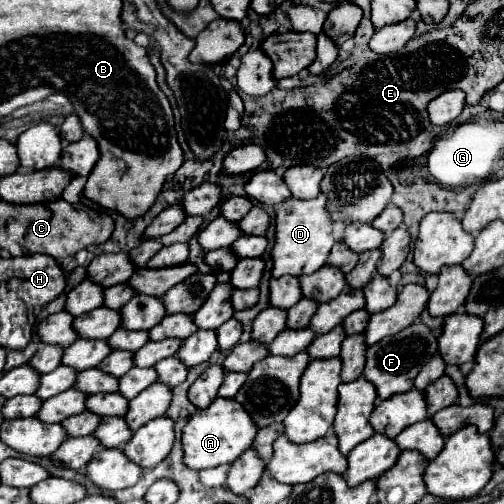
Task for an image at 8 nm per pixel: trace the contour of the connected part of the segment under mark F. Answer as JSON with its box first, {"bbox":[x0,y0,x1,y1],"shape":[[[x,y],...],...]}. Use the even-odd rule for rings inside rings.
{"bbox":[364,324,438,400],"shape":[[[412,324],[408,326],[406,330],[394,334],[394,336],[388,336],[388,338],[382,338],[380,342],[368,346],[368,352],[366,352],[366,366],[364,366],[364,378],[370,380],[374,386],[376,386],[376,392],[378,392],[378,398],[380,400],[386,400],[390,398],[392,394],[400,394],[400,392],[406,392],[410,390],[414,384],[414,378],[416,374],[420,372],[420,368],[438,352],[438,346],[436,346],[436,336],[434,332],[426,326],[426,324]]]}

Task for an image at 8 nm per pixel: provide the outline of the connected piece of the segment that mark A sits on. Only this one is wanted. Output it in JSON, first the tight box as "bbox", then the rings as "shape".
{"bbox":[182,398,258,470],"shape":[[[216,398],[204,410],[198,410],[182,432],[182,446],[184,446],[184,464],[192,470],[214,468],[222,464],[230,464],[244,450],[252,446],[252,438],[256,438],[258,426],[248,418],[248,412],[234,400],[234,398]]]}

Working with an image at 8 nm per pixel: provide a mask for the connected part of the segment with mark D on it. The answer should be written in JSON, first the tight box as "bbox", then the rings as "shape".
{"bbox":[272,194,334,276],"shape":[[[324,194],[312,198],[312,200],[300,200],[300,198],[288,198],[284,204],[276,210],[276,244],[272,248],[274,268],[272,276],[304,276],[312,274],[318,268],[322,268],[328,262],[330,250],[334,246],[332,236],[334,220],[328,212],[328,198]]]}

